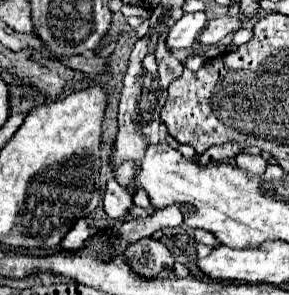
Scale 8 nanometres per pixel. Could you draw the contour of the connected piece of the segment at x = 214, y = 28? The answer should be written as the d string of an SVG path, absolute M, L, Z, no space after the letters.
M221 16L221 18L213 18L207 22L205 30L199 36L199 42L203 44L217 44L219 40L223 40L227 34L237 32L243 28L243 20L241 18L233 18L233 16Z

